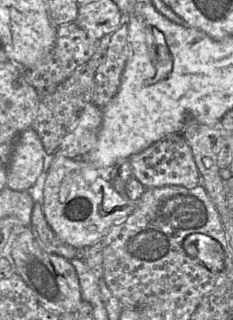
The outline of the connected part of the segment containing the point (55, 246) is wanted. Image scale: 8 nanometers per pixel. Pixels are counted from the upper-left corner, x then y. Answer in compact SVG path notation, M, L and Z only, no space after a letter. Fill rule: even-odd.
M34 203L31 227L46 251L62 256L67 260L76 256L76 249L62 241L50 228L44 215L43 205L40 203Z

